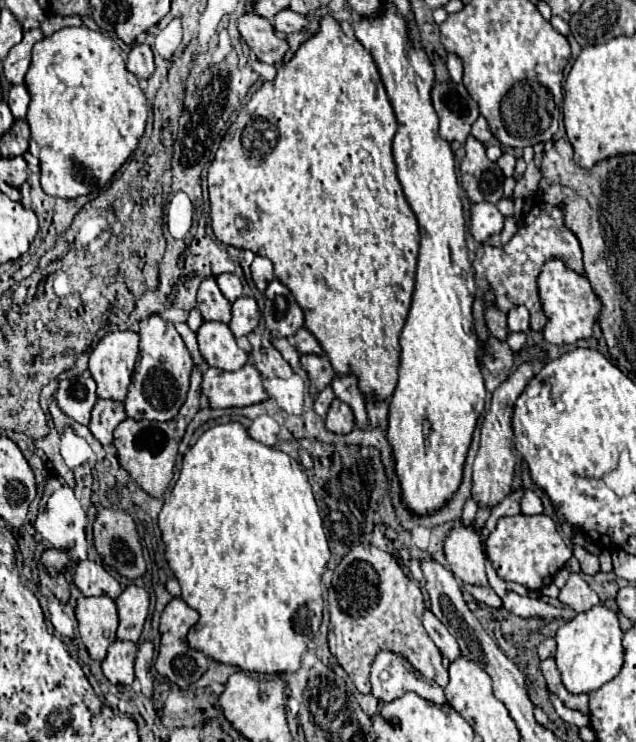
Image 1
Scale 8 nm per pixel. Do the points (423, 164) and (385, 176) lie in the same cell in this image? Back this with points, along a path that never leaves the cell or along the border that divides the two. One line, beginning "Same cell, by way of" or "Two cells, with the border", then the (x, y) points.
Two cells, with the border (386, 93), (398, 122), (398, 128), (392, 143), (392, 155), (403, 194), (405, 194), (411, 210), (413, 210), (417, 217), (420, 230), (419, 249)

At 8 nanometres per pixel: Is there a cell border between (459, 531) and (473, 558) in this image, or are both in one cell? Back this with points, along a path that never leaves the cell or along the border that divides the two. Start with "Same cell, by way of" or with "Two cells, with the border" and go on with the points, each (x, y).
Same cell, by way of (470, 544)

